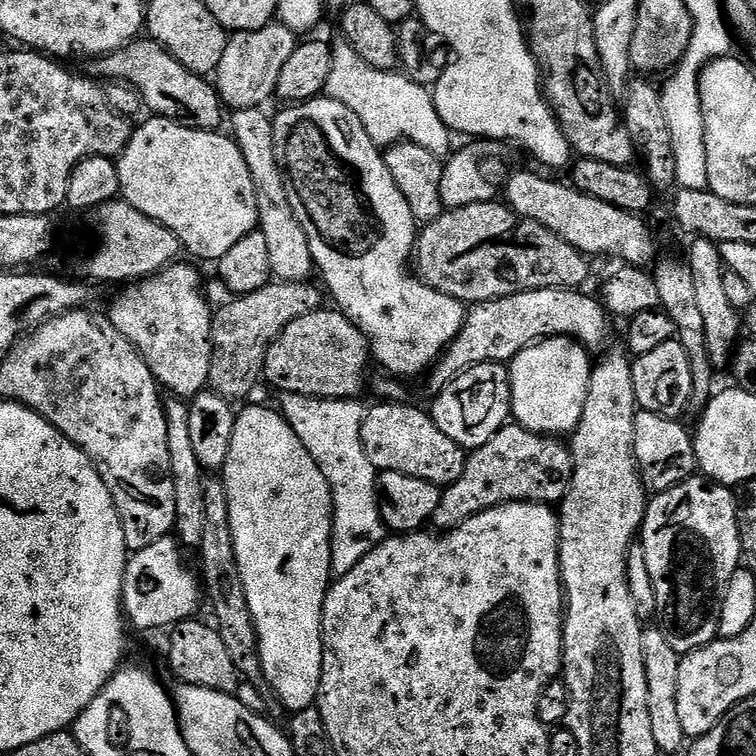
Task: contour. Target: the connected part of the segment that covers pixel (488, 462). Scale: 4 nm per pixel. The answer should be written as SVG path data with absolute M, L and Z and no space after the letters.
M509 422L481 448L465 459L462 478L440 493L438 510L431 523L440 530L451 530L499 504L530 500L534 504L559 505L572 488L572 453L567 443L555 436L531 432L521 424Z

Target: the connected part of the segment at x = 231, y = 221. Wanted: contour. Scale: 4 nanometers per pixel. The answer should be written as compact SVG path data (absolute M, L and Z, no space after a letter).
M153 115L144 125L132 133L124 153L116 160L120 196L134 210L142 210L146 218L154 218L180 239L183 251L204 260L218 262L226 250L236 245L246 234L257 231L258 202L254 194L254 178L250 178L250 166L242 158L242 150L231 135L219 136L219 131L203 132L200 128L187 128L176 120Z

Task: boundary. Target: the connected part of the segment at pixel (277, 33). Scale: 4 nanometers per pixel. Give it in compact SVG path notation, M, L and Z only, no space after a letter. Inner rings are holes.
M279 22L270 23L262 30L229 35L226 54L222 54L222 62L218 62L214 73L214 87L221 105L228 107L229 104L232 110L267 105L267 100L271 101L276 95L282 66L286 66L290 54L294 54L297 43L297 33Z

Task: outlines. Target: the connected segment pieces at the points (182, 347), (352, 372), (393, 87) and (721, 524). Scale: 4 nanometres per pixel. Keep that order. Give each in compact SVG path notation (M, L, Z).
M177 262L175 264L169 264L168 267L163 268L161 272L156 273L156 275L154 276L148 277L148 279L146 280L138 280L132 283L129 283L127 286L121 287L119 291L117 291L117 292L120 292L120 291L121 292L117 294L116 301L114 301L112 304L112 309L110 310L107 309L106 315L108 317L109 322L114 326L114 330L118 330L118 334L122 334L122 338L126 338L126 342L130 342L132 345L136 347L136 349L138 350L138 354L146 362L146 366L150 366L150 370L154 374L154 378L156 379L157 384L160 385L161 389L163 389L165 393L171 394L173 397L176 397L185 402L188 402L188 401L191 401L193 396L196 396L199 392L205 391L205 389L208 388L208 379L210 378L210 362L212 361L212 314L213 314L214 308L206 295L205 289L202 287L202 280L200 284L199 270L196 268L191 268L190 265L184 264L184 263L185 262Z
M321 310L311 312L286 326L274 338L274 342L268 348L266 362L264 363L263 379L268 380L272 388L276 388L277 393L289 392L299 396L317 396L323 400L350 400L359 397L360 391L364 388L364 383L368 380L368 360L370 364L370 349L368 339L344 317L339 310Z
M343 38L332 44L332 65L326 96L354 110L354 114L358 114L358 122L366 126L366 134L370 134L375 144L391 146L411 142L441 158L447 157L453 147L450 130L442 122L433 93L425 85L414 83L399 71L387 72L370 66L370 62L363 60L354 46L347 44Z
M696 474L681 484L675 484L670 490L655 493L644 511L644 527L640 529L638 540L644 550L646 566L650 566L650 578L654 578L658 620L664 623L662 631L670 646L681 654L697 652L720 636L724 595L730 586L730 578L734 578L742 564L736 513L738 500L732 492L731 487Z

